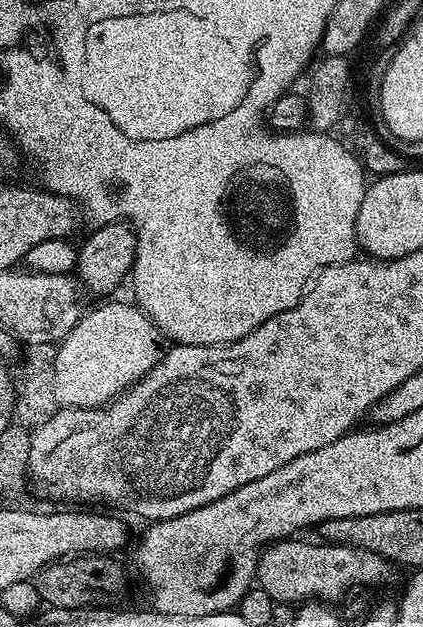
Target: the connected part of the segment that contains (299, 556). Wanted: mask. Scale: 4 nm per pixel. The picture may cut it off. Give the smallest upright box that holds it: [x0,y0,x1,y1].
[257,540,392,604]

